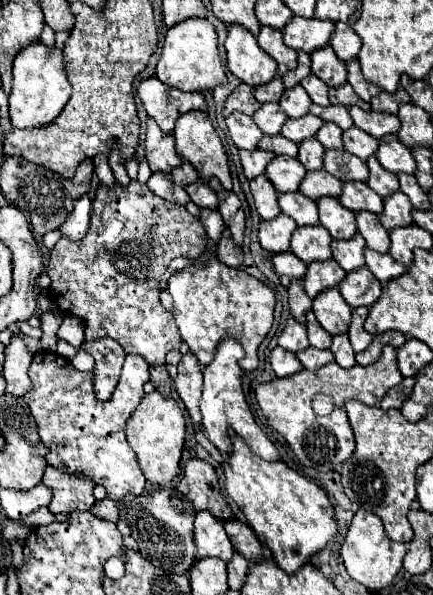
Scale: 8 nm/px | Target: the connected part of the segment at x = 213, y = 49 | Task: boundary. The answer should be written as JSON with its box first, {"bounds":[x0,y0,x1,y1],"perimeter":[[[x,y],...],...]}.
{"bounds":[157,19,227,91],"perimeter":[[[187,19],[167,31],[157,63],[157,79],[179,91],[211,91],[227,81],[217,51],[217,33],[207,19]]]}

